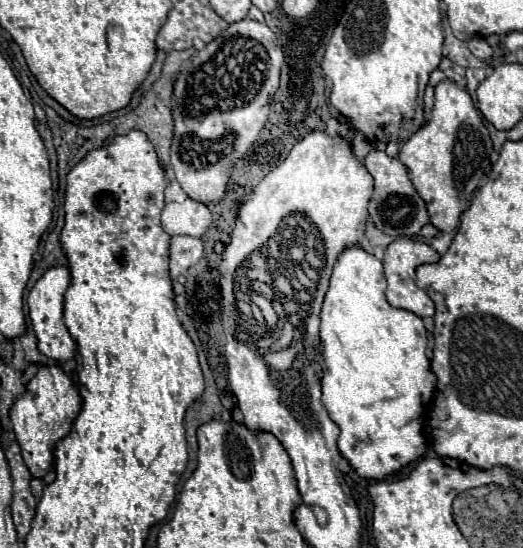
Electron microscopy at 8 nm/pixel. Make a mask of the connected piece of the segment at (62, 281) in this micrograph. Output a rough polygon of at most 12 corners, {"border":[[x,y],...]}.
{"border":[[67,266],[51,268],[27,298],[41,354],[75,356],[63,324]]}

